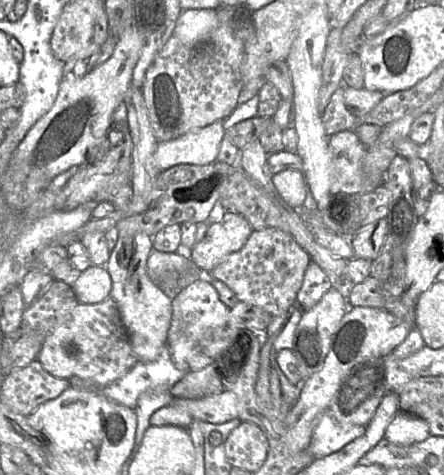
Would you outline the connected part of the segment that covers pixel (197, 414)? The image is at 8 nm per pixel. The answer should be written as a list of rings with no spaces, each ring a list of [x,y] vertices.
[[[229,390],[200,399],[174,399],[169,405],[186,411],[193,420],[212,424],[230,421],[239,415],[236,395]]]

